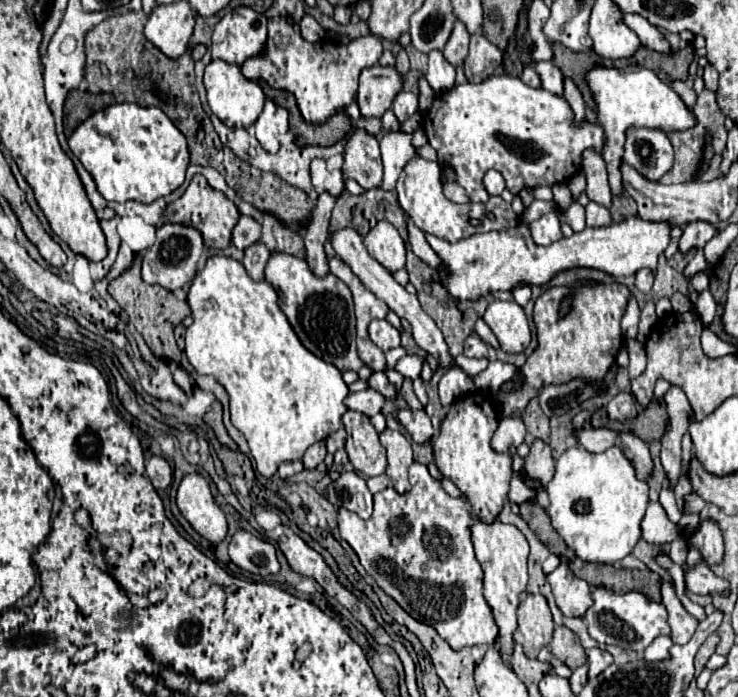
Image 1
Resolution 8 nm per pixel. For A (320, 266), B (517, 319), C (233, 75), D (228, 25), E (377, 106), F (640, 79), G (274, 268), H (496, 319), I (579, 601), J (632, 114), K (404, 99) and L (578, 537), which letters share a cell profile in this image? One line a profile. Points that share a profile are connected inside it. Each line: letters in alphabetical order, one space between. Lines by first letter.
A
B H
C
D
E
F J
G
I
K
L

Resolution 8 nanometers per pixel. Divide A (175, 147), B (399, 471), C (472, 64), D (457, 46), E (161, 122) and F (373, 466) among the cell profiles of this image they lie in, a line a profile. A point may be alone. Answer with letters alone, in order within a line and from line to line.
A E
B
C
D
F

